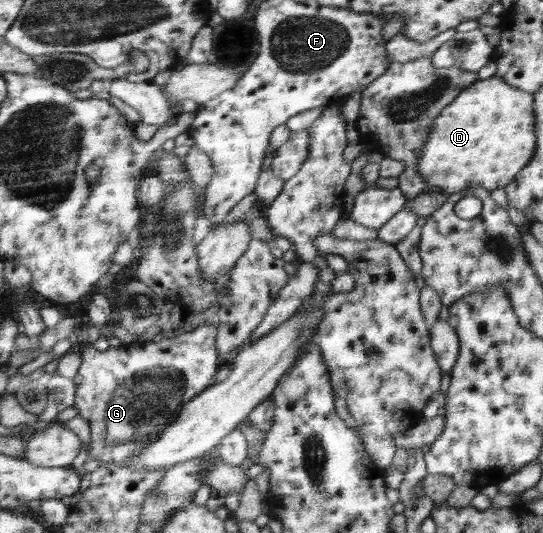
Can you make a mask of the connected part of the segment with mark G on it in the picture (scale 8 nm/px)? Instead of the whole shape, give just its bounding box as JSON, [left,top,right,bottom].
[75,318,217,466]

